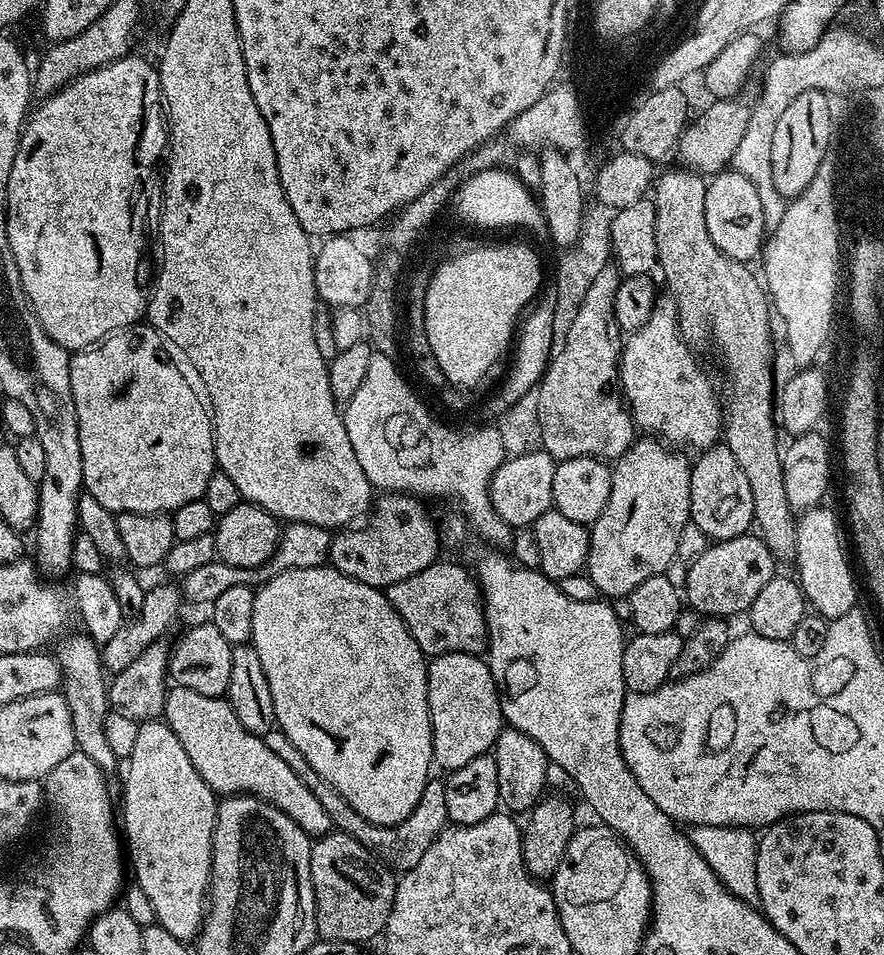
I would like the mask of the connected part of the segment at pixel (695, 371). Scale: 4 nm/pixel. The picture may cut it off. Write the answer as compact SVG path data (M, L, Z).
M671 295L657 299L652 305L646 326L631 333L620 349L620 379L618 387L632 414L632 422L641 433L655 438L676 450L703 450L711 448L722 436L722 400L716 397L716 388L708 372L696 361L683 336L680 335L680 317L676 315L676 301Z

